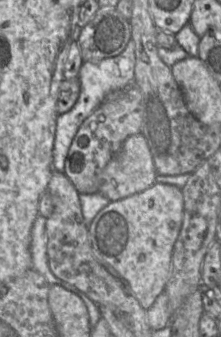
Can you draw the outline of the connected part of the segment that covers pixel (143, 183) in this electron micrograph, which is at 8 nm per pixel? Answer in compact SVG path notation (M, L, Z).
M142 133L129 136L98 176L98 193L111 202L150 188L156 182L156 168L147 140Z

